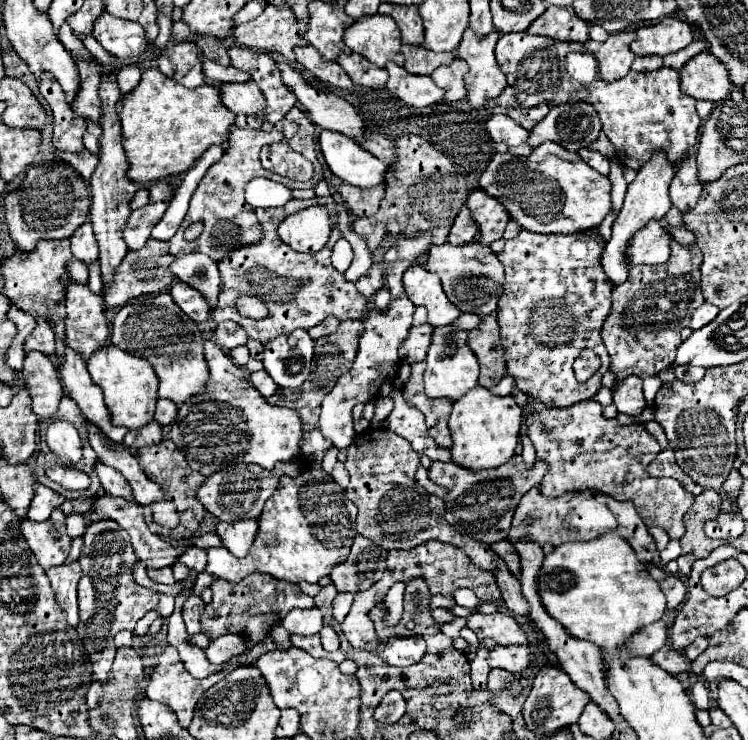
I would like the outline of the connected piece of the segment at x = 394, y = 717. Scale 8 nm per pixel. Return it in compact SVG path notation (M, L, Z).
M387 692L387 696L379 702L379 706L375 708L375 718L379 722L387 722L393 724L397 722L401 716L405 714L405 700L399 692Z

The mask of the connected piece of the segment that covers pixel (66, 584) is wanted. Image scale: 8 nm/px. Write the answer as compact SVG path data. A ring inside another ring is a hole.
M79 562L49 568L47 576L51 580L57 606L67 614L67 624L75 628L79 622L79 606L77 606L77 582L81 578Z

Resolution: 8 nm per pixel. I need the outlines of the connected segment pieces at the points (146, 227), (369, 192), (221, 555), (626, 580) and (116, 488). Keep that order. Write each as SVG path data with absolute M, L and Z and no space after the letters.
M157 202L157 204L147 204L143 208L131 210L129 220L123 228L123 240L129 250L143 248L143 244L151 236L151 228L161 220L161 216L167 210L167 202Z
M339 184L337 192L341 194L341 198L349 206L349 210L355 212L357 218L375 214L379 210L379 202L385 196L385 188L383 186L361 190L361 188L355 188L355 186L349 186L349 184Z
M299 482L281 484L265 502L259 518L259 534L247 556L235 558L223 546L207 548L205 572L227 582L239 582L251 572L265 572L285 582L317 582L321 576L329 574L333 566L341 564L349 554L353 538L323 538L323 528L311 526L311 510L303 514L303 488L307 490L307 486L301 486Z
M615 532L587 542L565 542L543 562L539 594L545 610L559 618L575 638L589 640L599 648L617 648L639 628L661 620L665 598L659 584L647 574L631 546Z
M99 460L99 462L95 462L93 472L99 476L101 486L105 488L107 494L111 494L111 496L121 496L121 498L133 498L131 486L129 486L127 480L119 474L119 470L115 470L115 468L111 468L111 466L105 466L105 464Z

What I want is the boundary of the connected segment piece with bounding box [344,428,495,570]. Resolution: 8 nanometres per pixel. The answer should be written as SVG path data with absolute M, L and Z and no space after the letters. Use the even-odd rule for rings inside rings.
M377 428L357 434L346 450L344 466L351 476L351 482L345 494L359 508L357 532L361 536L373 540L385 550L409 550L425 544L427 540L439 540L465 550L475 566L483 570L495 568L493 552L489 550L489 546L455 532L455 528L447 520L443 520L445 502L441 498L435 498L433 494L425 494L425 490L419 490L419 484L415 482L419 454L411 450L411 444L407 440L403 440L389 428Z

